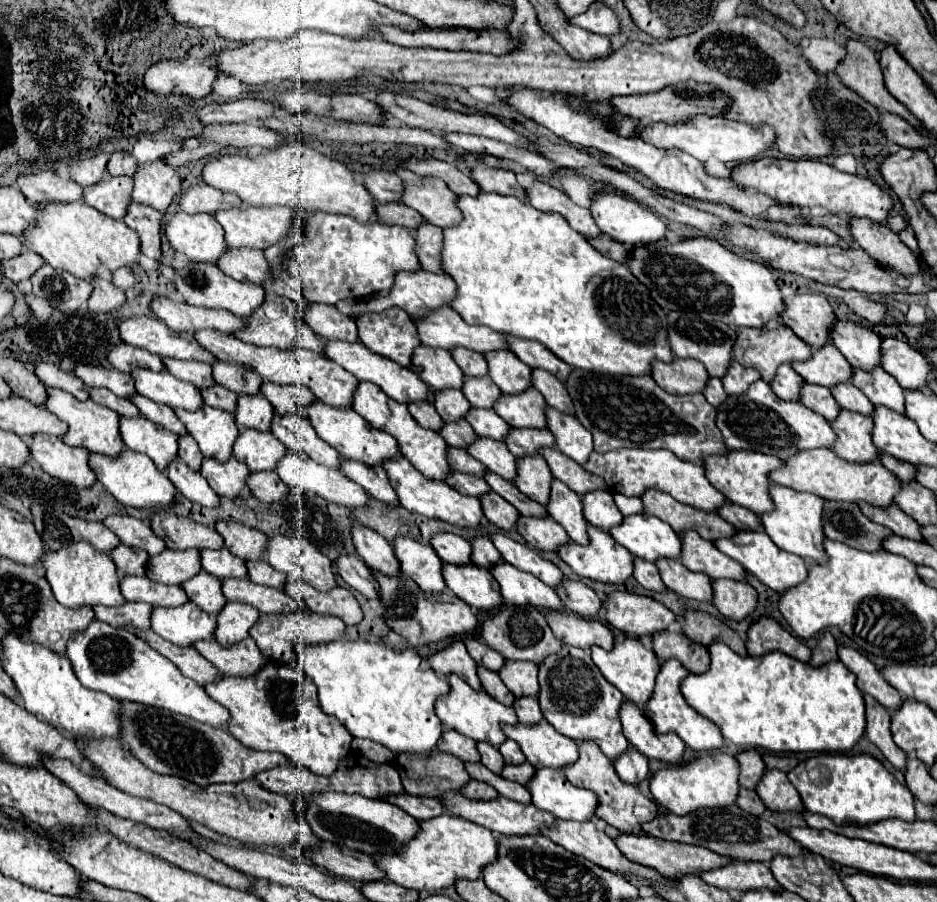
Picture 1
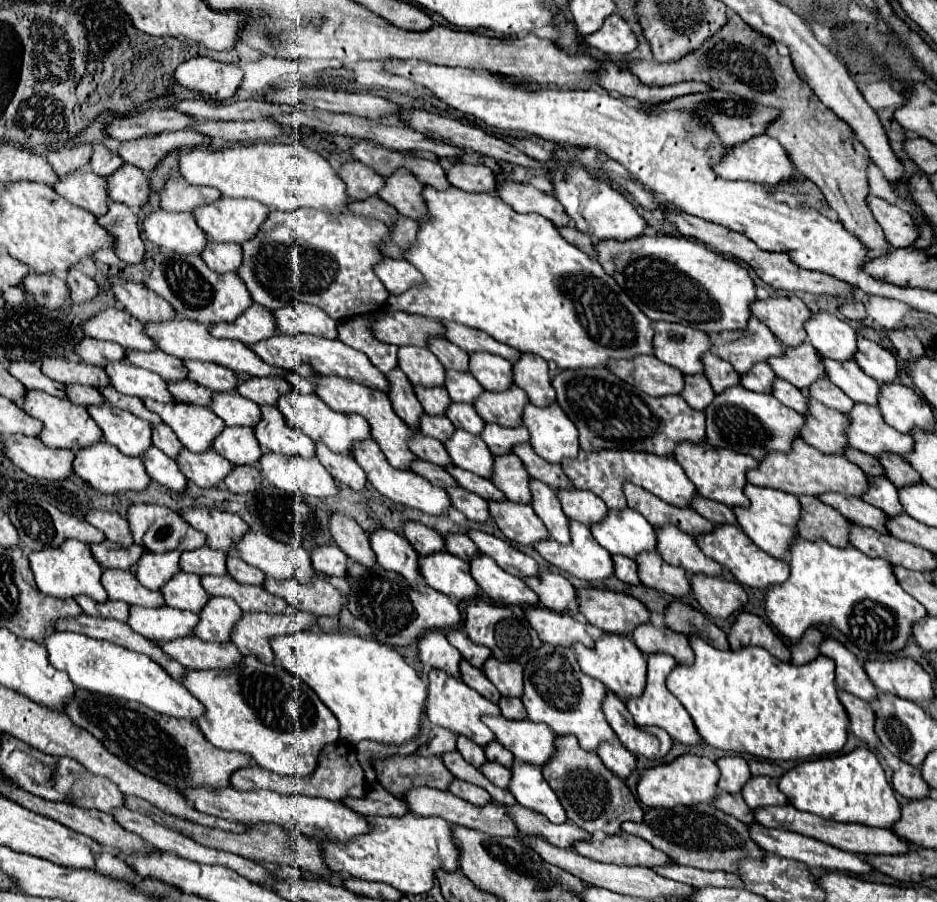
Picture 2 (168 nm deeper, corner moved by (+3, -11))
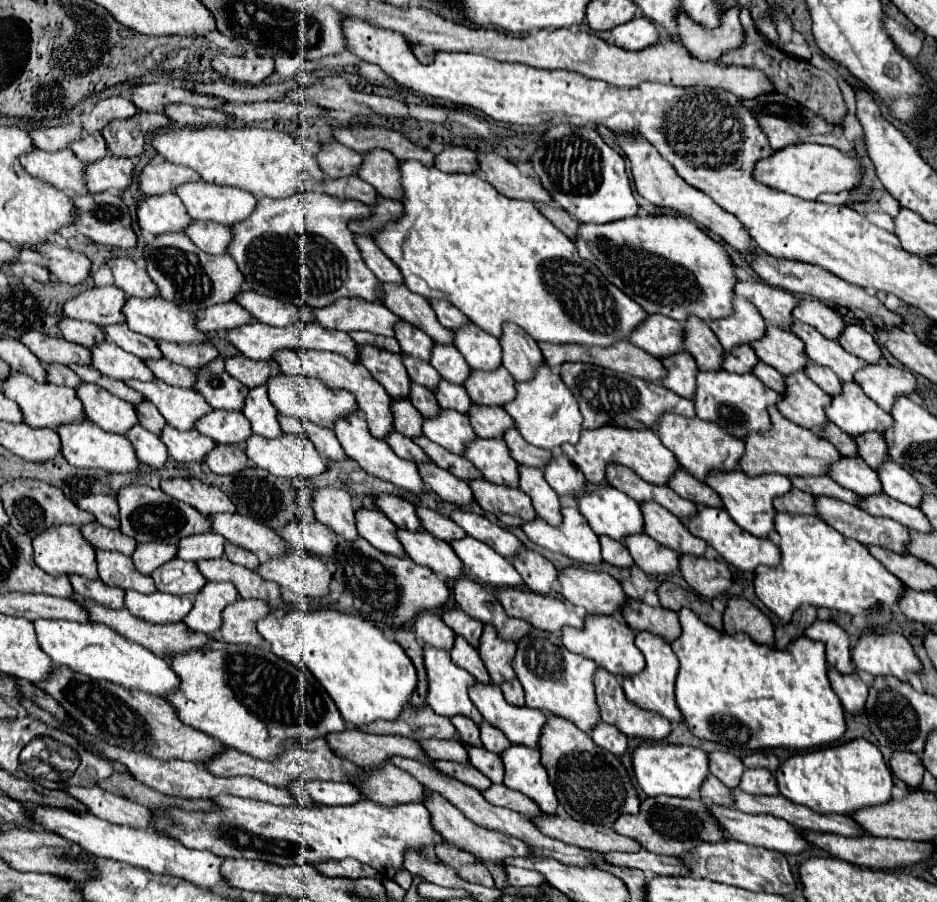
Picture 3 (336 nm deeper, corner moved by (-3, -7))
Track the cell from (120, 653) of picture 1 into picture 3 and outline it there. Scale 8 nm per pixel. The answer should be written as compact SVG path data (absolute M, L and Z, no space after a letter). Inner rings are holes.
M37 619L35 631L41 649L55 665L65 665L91 679L105 679L129 691L145 691L157 697L169 697L179 689L179 677L173 673L167 659L147 651L145 647L125 639L117 631L99 623L75 623L63 619Z

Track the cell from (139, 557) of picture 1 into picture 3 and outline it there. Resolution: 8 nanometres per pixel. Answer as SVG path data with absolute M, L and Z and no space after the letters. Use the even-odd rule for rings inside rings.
M99 523L83 525L81 533L95 549L101 551L117 551L123 555L131 555L137 547L137 541L131 539L129 535L123 535L119 529L107 529Z

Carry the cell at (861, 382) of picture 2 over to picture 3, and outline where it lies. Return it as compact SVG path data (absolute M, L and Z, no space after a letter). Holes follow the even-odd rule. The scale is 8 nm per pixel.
M795 321L791 325L791 331L803 339L805 343L805 353L809 355L811 361L829 367L841 381L849 383L855 381L855 371L859 367L865 367L865 361L843 351L843 347L839 347L837 341L825 339L823 335L819 335L819 331L815 331L813 327L807 327L805 323Z

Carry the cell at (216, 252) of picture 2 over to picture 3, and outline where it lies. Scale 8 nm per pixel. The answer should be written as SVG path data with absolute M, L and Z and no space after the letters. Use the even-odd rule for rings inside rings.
M195 221L187 229L187 235L201 251L205 251L209 255L225 255L227 243L231 243L231 229L223 227L219 223Z

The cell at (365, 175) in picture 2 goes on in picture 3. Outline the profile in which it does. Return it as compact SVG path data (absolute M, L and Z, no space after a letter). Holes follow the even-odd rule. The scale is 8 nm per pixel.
M333 141L321 147L321 151L317 153L317 161L327 177L341 179L359 173L359 163L363 161L363 155Z

